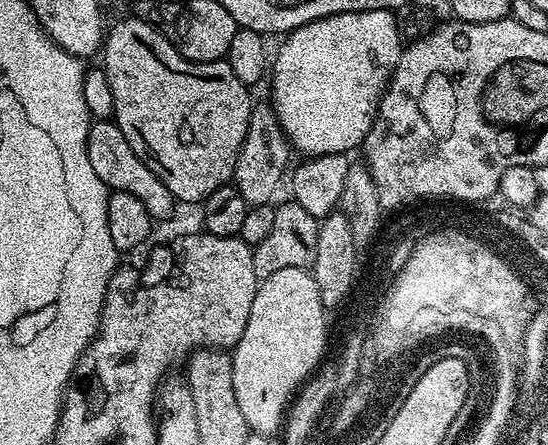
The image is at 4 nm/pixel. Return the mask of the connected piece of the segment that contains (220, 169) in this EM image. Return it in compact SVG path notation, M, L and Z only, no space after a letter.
M120 20L112 29L109 27L103 37L103 54L102 67L106 78L110 78L110 91L114 94L116 125L122 130L122 134L126 134L126 142L130 142L130 150L134 150L134 154L138 154L138 158L142 158L142 162L146 162L146 166L150 166L150 170L154 170L154 174L158 174L162 186L166 186L166 190L170 190L170 194L176 197L177 201L184 203L185 200L188 204L197 203L196 205L207 200L210 194L214 194L214 190L225 187L232 180L234 166L238 162L238 150L242 150L242 142L246 138L246 130L250 126L250 114L254 103L254 97L248 93L251 92L249 85L238 82L234 70L230 70L227 59L205 64L187 60L173 41L171 44L170 41L164 40L163 34L158 29L151 28L144 20Z

